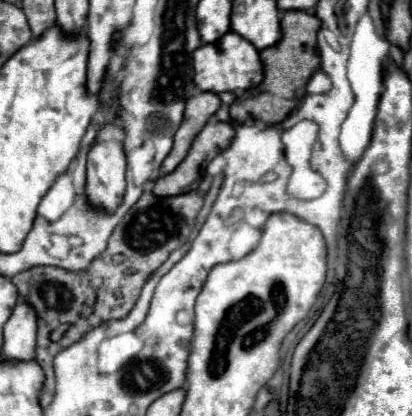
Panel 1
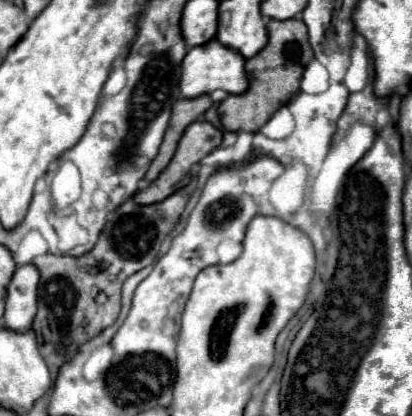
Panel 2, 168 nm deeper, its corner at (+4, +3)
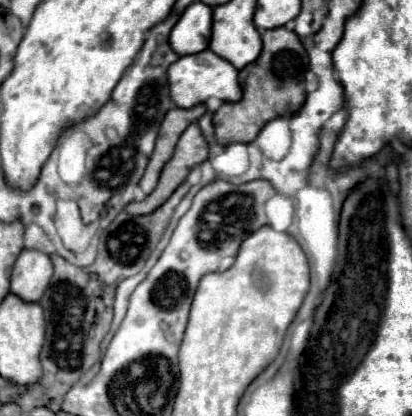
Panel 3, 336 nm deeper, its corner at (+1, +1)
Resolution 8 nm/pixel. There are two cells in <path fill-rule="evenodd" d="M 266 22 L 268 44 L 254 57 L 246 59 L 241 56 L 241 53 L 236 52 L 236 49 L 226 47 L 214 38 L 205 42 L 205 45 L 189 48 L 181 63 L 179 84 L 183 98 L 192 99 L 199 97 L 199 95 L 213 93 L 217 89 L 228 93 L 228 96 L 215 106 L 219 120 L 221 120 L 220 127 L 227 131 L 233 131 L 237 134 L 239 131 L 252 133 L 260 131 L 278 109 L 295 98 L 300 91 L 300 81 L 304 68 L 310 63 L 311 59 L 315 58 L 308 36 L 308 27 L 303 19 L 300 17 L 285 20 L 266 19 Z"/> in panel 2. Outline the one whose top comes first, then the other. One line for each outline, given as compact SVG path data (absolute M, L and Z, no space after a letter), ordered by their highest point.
M300 17L292 19L278 20L266 19L266 30L268 31L268 44L256 53L256 56L249 57L245 62L245 71L248 75L249 86L244 93L239 95L228 94L228 96L218 105L216 105L220 127L227 131L233 131L238 134L239 131L256 133L260 131L272 115L281 107L284 107L300 91L300 81L302 79L304 68L311 59L314 59L314 53L308 36L308 27Z
M217 39L205 42L205 45L189 48L181 63L181 75L179 79L183 98L192 99L199 95L213 93L221 89L228 94L239 95L248 89L248 75L245 71L246 58L236 49L220 44Z

